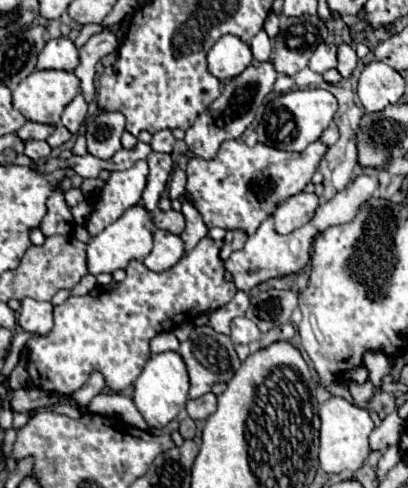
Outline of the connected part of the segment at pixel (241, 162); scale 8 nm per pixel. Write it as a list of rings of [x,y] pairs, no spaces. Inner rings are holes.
[[[239,138],[227,140],[219,146],[213,160],[203,160],[197,156],[189,160],[185,168],[185,196],[199,210],[207,228],[219,226],[223,230],[243,230],[247,236],[253,236],[259,224],[275,212],[279,202],[305,190],[325,152],[327,146],[323,146],[319,140],[309,144],[303,152],[285,152],[265,144],[255,144],[251,148]],[[263,182],[269,182],[269,190],[259,196],[253,192],[253,188],[263,186]]]

